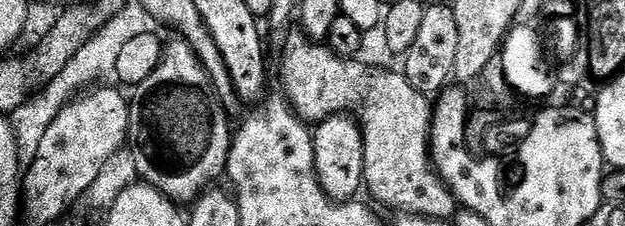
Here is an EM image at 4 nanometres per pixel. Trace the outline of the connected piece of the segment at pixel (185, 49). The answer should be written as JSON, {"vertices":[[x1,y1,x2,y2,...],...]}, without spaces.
{"vertices":[[173,39,174,41,166,41,162,50,162,60,158,66,143,82,139,85,133,86,132,96,129,98,130,103,130,136,128,138,128,148,131,153,135,155,136,159,136,171,139,178,145,184,152,186,153,189,158,189,163,195,170,198,175,203,187,203,195,202,200,196,202,196,205,190,208,190,215,184,214,181,219,176,220,178,226,171,226,160,230,154,230,143,232,140,232,125,230,129,230,121,228,118,228,110,222,106,222,100,219,99,218,93,214,90,214,84,208,79,208,75,204,71,204,67,200,63,200,59,196,59,196,55,192,51,192,47,187,41,181,39]]}

